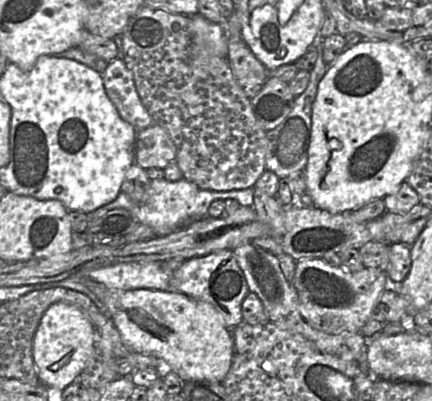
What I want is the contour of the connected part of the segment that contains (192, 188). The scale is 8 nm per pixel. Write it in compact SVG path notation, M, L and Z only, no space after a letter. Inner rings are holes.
M165 178L155 179L151 180L150 197L146 203L135 203L126 193L121 191L114 201L87 215L89 224L92 224L95 219L99 219L108 211L123 208L135 215L141 224L151 227L156 236L166 236L195 221L209 216L209 207L211 203L217 199L235 199L241 206L253 207L254 189L246 188L240 190L213 191L202 189L194 182L188 181L185 178L174 182L168 181Z

